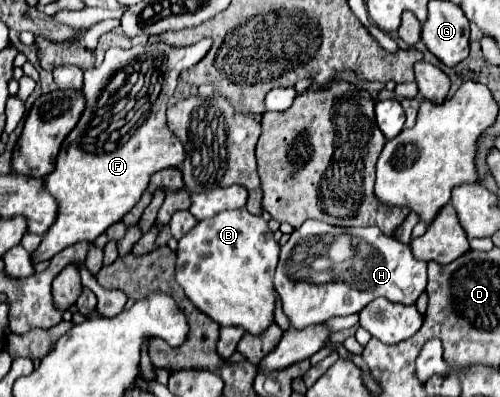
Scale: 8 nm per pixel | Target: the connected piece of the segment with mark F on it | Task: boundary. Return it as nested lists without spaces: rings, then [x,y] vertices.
[[[204,38],[190,46],[146,42],[128,50],[108,48],[106,58],[100,66],[84,70],[84,112],[74,130],[64,138],[54,170],[44,176],[44,188],[56,198],[58,214],[54,224],[44,234],[40,246],[32,252],[32,264],[50,260],[54,254],[76,242],[98,238],[98,234],[102,234],[110,224],[122,220],[124,214],[130,212],[130,208],[140,200],[142,192],[150,182],[150,174],[162,168],[182,166],[184,146],[174,134],[170,134],[166,126],[166,106],[178,86],[182,70],[196,66],[208,54],[210,48],[212,38]]]

